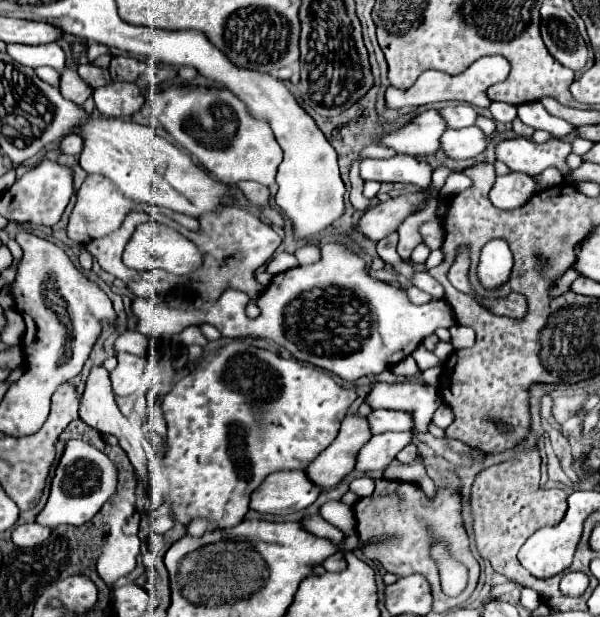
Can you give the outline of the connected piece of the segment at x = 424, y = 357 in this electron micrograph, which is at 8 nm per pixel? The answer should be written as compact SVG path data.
M419 345L419 347L413 351L413 355L411 355L411 357L417 361L417 365L419 365L419 369L421 369L421 371L431 369L431 367L437 367L437 365L441 365L441 363L443 363L441 359L437 359L437 357L435 357L435 353L429 353L423 345Z

